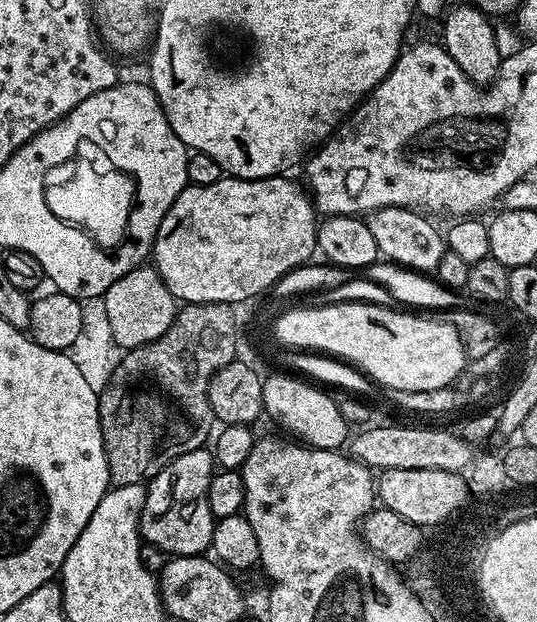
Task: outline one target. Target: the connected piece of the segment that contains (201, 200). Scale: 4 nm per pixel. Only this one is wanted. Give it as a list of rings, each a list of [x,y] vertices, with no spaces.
[[[223,175],[216,183],[208,183],[207,185],[187,184],[186,189],[180,191],[180,195],[172,203],[172,207],[166,212],[164,219],[160,223],[152,250],[153,268],[157,269],[159,275],[164,279],[168,291],[172,291],[175,301],[188,305],[220,303],[221,305],[232,306],[240,299],[251,298],[252,295],[263,296],[267,291],[273,290],[274,285],[281,277],[299,266],[307,264],[313,258],[310,256],[315,256],[318,248],[316,221],[313,221],[310,217],[294,217],[294,209],[298,213],[311,212],[311,198],[305,192],[303,192],[304,194],[294,193],[294,185],[288,178],[289,176],[279,175],[276,177],[265,177],[264,179],[240,179],[239,177]]]

